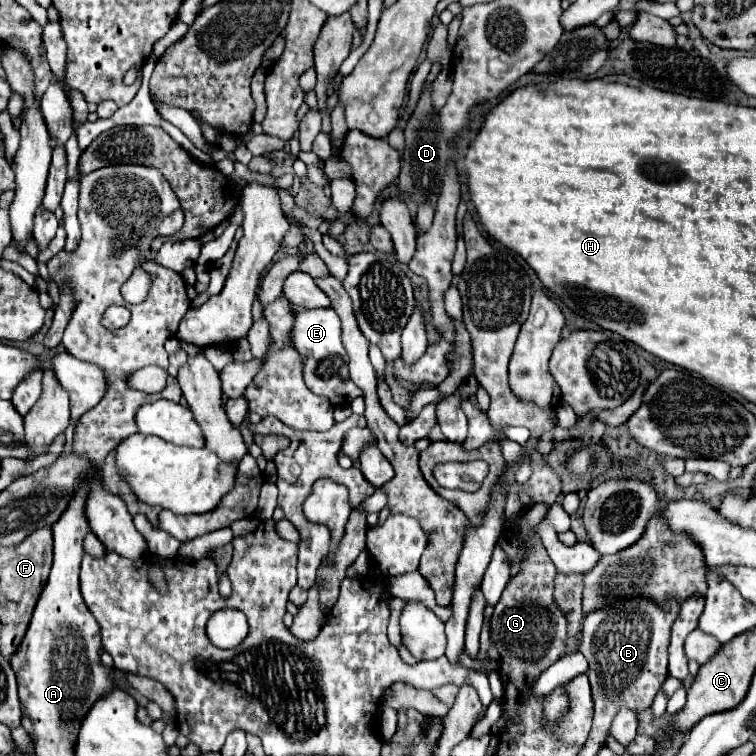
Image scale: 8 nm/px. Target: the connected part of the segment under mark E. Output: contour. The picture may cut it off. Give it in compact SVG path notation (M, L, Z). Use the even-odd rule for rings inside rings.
M292 308L294 326L290 332L290 346L300 354L304 366L306 386L320 396L326 396L334 406L350 404L352 398L362 396L360 388L350 380L348 374L348 354L340 342L340 318L332 308L298 310ZM352 396L352 398L350 398Z

